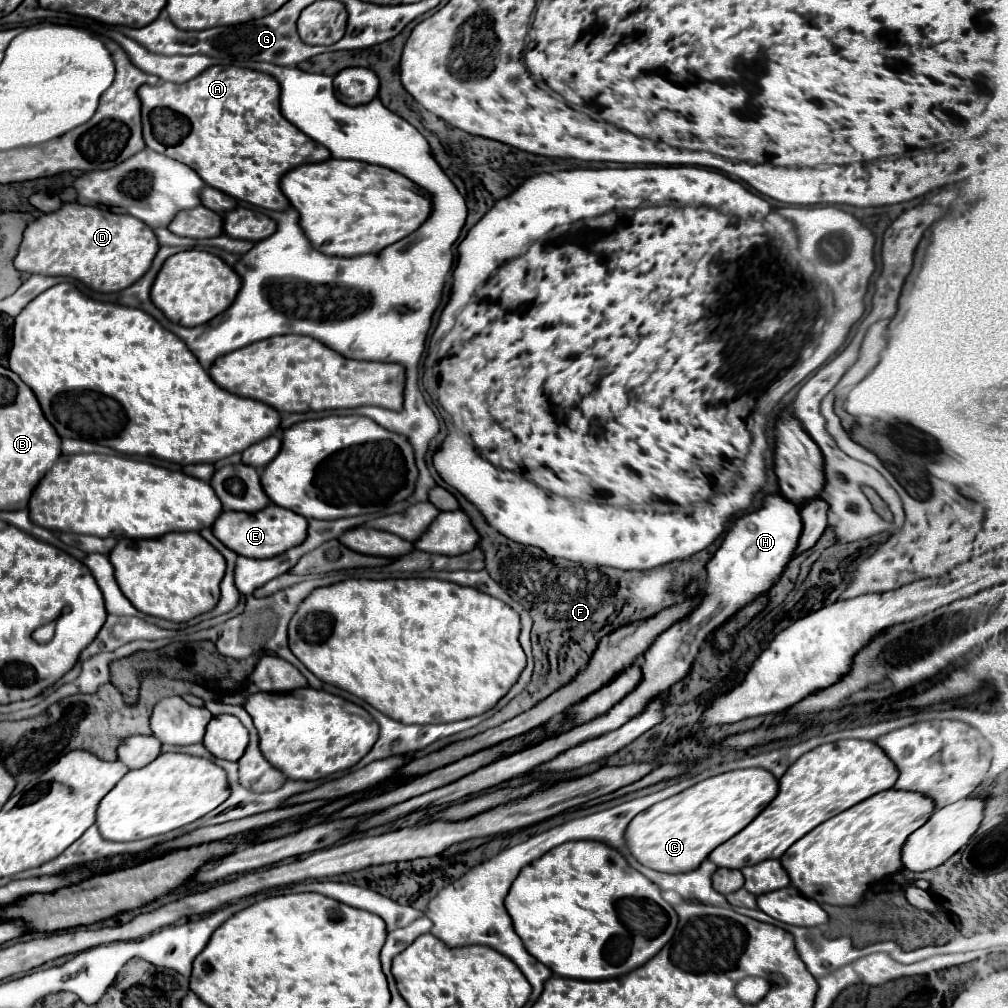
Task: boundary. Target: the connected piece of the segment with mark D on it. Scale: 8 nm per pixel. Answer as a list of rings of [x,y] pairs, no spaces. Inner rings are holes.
[[[64,203],[58,211],[40,215],[26,227],[14,267],[22,273],[72,277],[94,291],[116,293],[130,287],[148,271],[158,247],[154,231],[130,215]]]

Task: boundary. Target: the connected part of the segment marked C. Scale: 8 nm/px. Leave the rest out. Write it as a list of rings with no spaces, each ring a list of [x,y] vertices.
[[[738,769],[708,777],[636,815],[626,829],[630,853],[646,867],[664,873],[696,869],[712,849],[742,831],[778,793],[778,781],[766,769]]]

